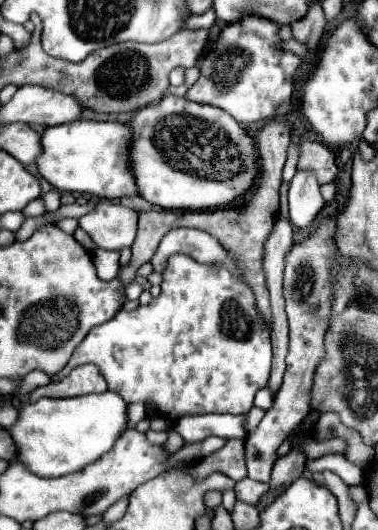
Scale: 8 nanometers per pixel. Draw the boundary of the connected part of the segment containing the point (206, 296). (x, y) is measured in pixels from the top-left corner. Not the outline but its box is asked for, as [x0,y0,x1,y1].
[53,255,271,421]

